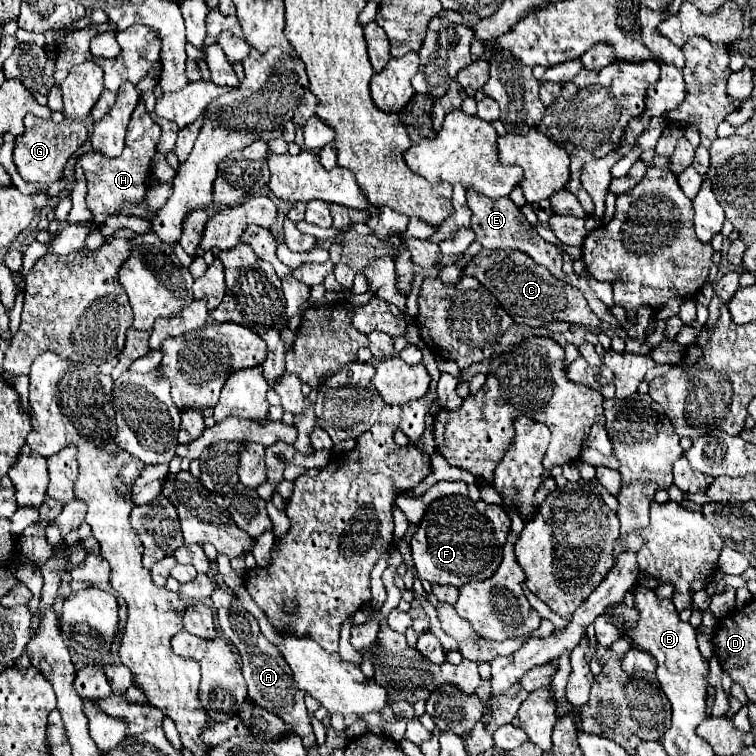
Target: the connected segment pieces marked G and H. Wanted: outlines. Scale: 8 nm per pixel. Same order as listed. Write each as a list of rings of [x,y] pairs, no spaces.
[[[28,115],[26,131],[16,139],[16,147],[14,147],[14,165],[18,169],[18,175],[24,181],[38,181],[38,183],[58,181],[68,157],[74,155],[86,143],[86,139],[88,139],[88,129],[78,119],[66,117],[62,123],[54,123],[52,119],[42,121]]]
[[[140,99],[138,107],[132,113],[130,125],[128,125],[128,133],[126,133],[126,145],[120,157],[104,157],[98,155],[98,151],[88,151],[84,155],[78,157],[78,163],[82,165],[86,179],[88,179],[88,195],[86,195],[86,205],[94,215],[94,221],[98,225],[102,225],[106,221],[106,217],[120,213],[122,205],[126,201],[130,201],[132,205],[138,205],[140,201],[144,201],[146,197],[146,185],[152,179],[150,171],[150,163],[152,157],[156,153],[156,145],[160,141],[160,127],[158,123],[152,121],[150,113],[144,107],[144,101]]]

